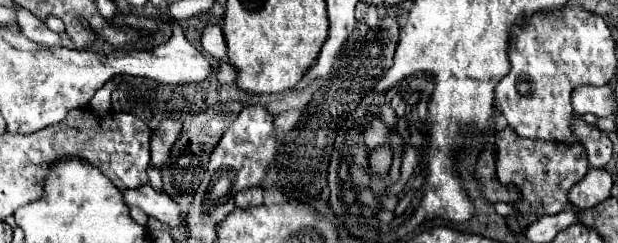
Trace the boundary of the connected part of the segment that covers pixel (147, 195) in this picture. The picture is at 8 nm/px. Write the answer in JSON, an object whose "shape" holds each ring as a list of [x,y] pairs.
{"shape":[[[143,185],[139,189],[121,191],[121,193],[123,193],[123,201],[127,207],[139,207],[147,215],[159,219],[161,223],[179,225],[181,211],[179,211],[177,203],[171,197],[167,197],[165,193],[157,193],[151,185]]]}

